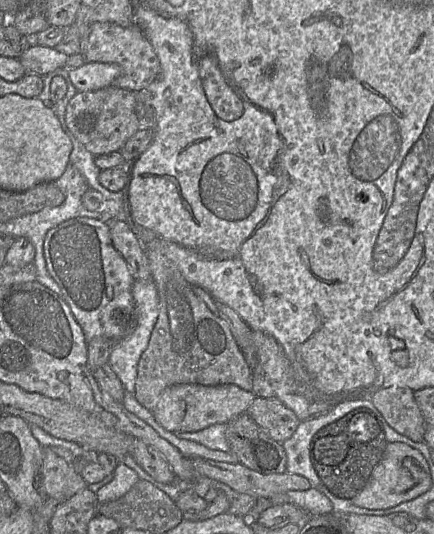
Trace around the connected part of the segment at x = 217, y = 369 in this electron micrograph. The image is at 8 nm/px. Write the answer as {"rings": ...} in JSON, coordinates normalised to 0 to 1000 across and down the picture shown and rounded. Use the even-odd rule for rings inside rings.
{"rings":[[[323,446],[343,491],[348,522],[366,558],[366,590],[336,655],[318,678],[309,742],[350,770],[371,736],[406,719],[498,723],[539,719],[581,734],[578,689],[525,609],[456,558],[410,500],[371,472],[339,464]]]}

